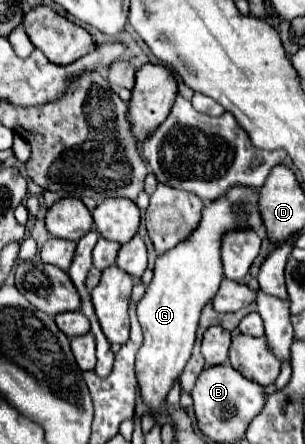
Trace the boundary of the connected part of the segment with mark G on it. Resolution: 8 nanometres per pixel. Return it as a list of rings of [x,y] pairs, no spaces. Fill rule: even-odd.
[[[243,186],[231,190],[225,198],[219,198],[217,202],[205,206],[203,220],[197,226],[197,230],[187,240],[177,244],[173,250],[161,254],[155,262],[153,280],[137,306],[137,318],[143,326],[145,340],[141,344],[135,364],[141,400],[153,416],[159,416],[169,390],[183,374],[195,344],[199,314],[203,306],[219,290],[219,282],[223,278],[219,252],[221,234],[237,226],[257,228],[257,232],[263,232],[261,214],[257,208],[257,192],[245,190]]]

